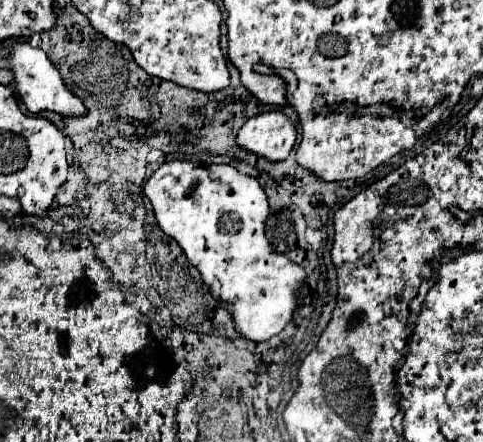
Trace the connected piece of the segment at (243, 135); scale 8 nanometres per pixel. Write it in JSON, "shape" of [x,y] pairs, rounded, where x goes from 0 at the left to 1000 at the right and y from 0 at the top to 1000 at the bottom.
{"shape":[[[582,249],[532,258],[491,299],[491,326],[499,335],[565,367],[590,362],[602,348],[611,312],[615,294]]]}

